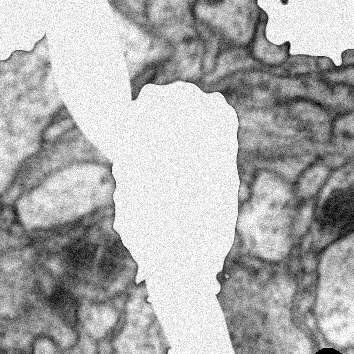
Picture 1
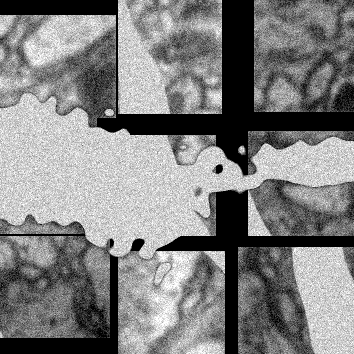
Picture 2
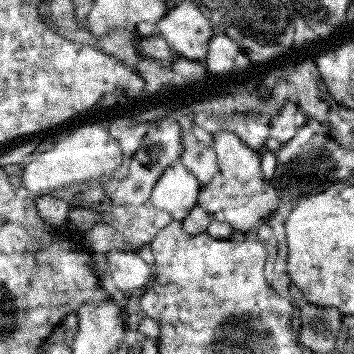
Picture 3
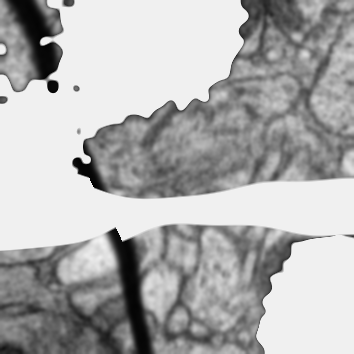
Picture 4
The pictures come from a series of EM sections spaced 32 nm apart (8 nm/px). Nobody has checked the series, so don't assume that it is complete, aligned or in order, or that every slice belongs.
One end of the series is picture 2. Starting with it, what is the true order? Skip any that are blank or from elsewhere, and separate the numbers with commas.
2, 1, 4, 3

